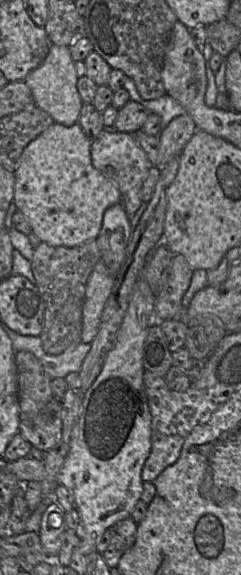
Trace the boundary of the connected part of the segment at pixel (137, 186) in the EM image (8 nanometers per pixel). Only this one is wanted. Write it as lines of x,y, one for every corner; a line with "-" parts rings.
113,127
104,128
91,142
91,161
94,168
112,181
121,193
121,204
130,221
143,203
141,189
150,168
153,166
144,150
137,144
133,135
115,131

